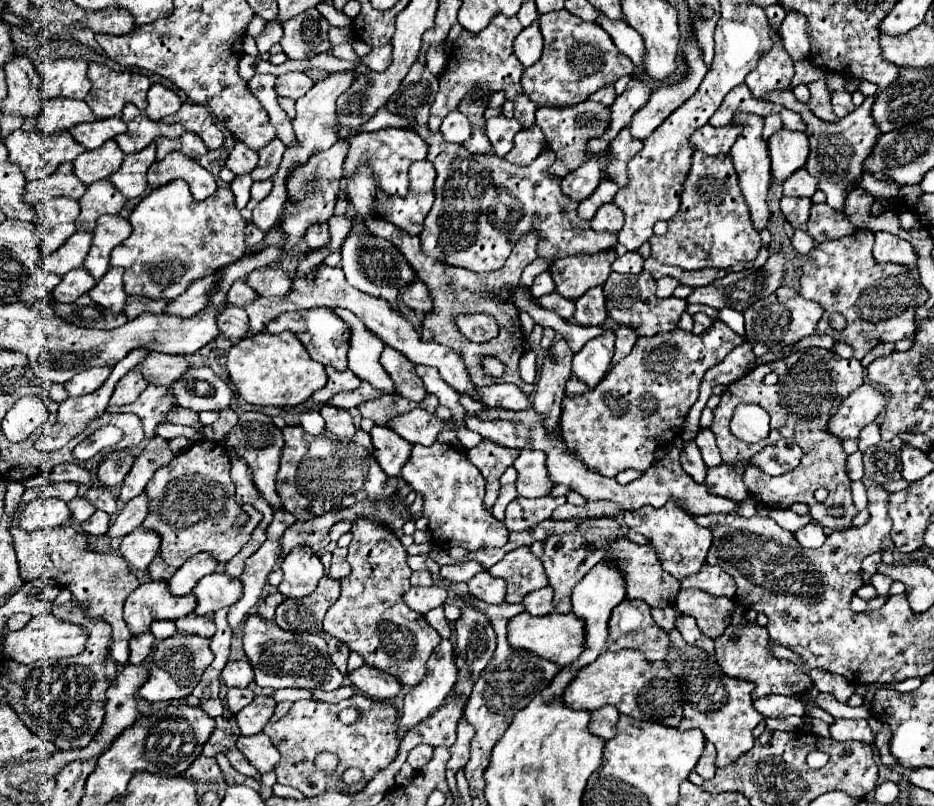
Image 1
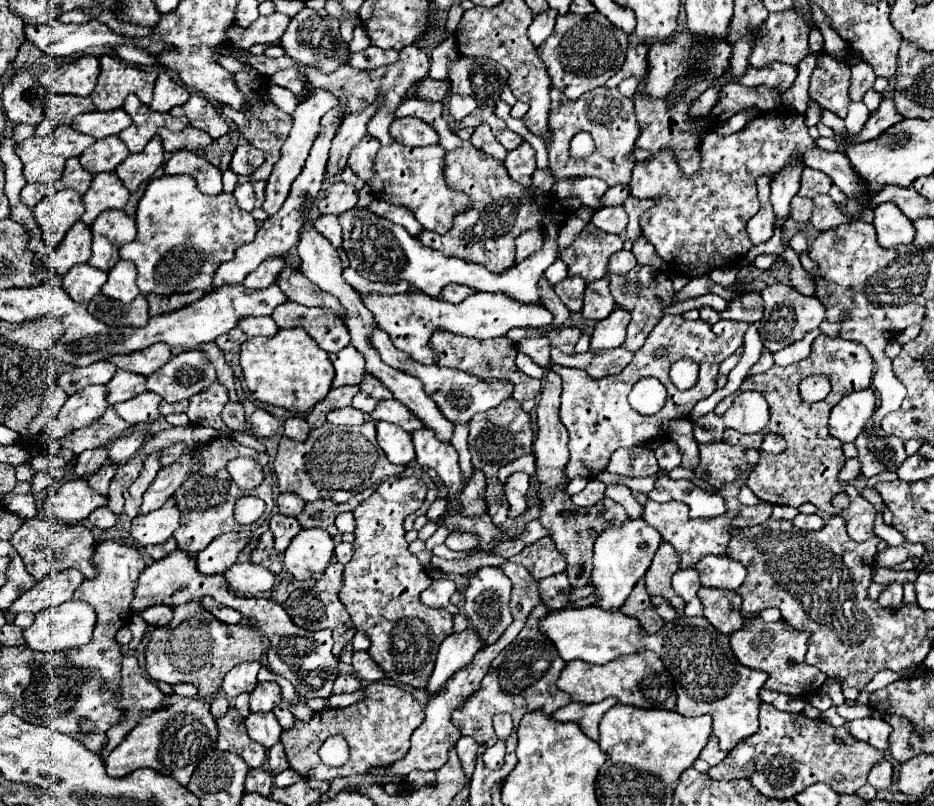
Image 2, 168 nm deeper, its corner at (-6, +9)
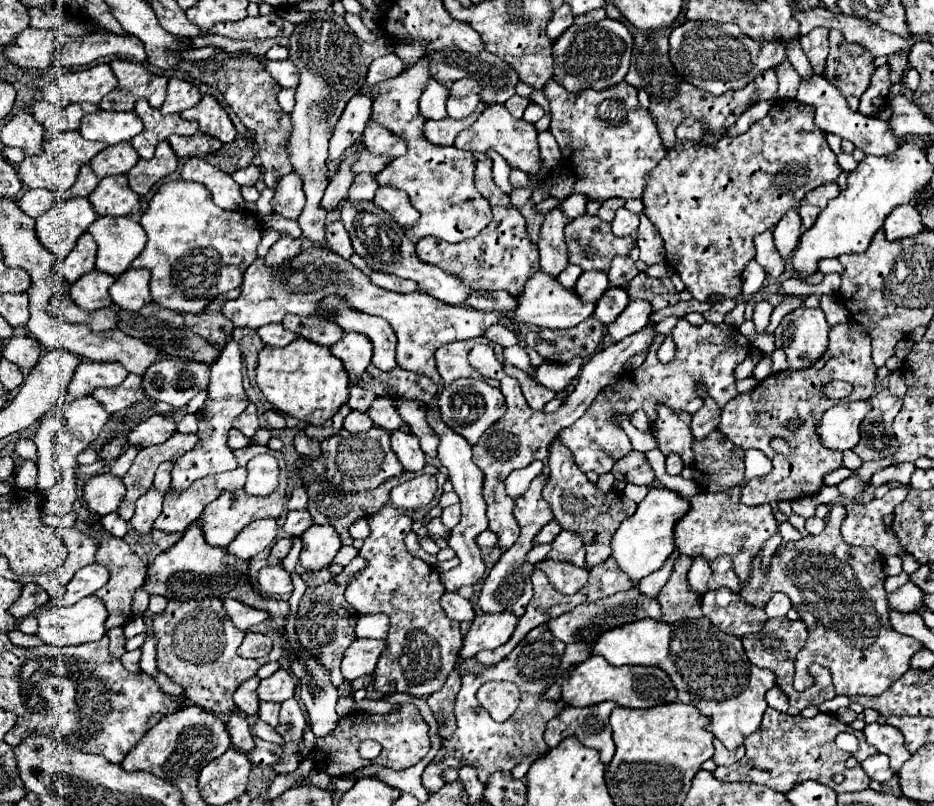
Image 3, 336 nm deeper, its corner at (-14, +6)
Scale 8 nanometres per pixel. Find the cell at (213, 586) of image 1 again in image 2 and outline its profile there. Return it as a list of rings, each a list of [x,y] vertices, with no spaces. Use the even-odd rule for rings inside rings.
[[[238,562],[224,574],[228,588],[234,588],[234,594],[238,596],[256,596],[262,592],[272,590],[276,576],[264,568],[262,564],[252,562]]]

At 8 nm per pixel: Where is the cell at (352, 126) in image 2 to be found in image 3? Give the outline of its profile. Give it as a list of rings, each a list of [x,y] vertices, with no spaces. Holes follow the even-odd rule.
[[[356,151],[356,153],[350,155],[350,157],[346,157],[346,159],[340,163],[338,171],[330,177],[330,183],[328,183],[326,193],[324,193],[324,197],[322,197],[322,207],[324,207],[326,211],[334,209],[334,207],[348,195],[348,187],[350,187],[352,181],[354,181],[354,173],[350,171],[350,167],[352,167],[352,163],[358,159],[358,155],[360,155],[360,151]]]

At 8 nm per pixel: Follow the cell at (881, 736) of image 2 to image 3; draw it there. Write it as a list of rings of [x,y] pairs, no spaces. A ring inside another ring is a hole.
[[[870,723],[864,727],[866,741],[874,745],[880,753],[890,757],[890,767],[892,771],[900,771],[902,763],[910,757],[910,753],[904,747],[904,737],[900,735],[900,729],[892,725],[882,725],[882,723]]]

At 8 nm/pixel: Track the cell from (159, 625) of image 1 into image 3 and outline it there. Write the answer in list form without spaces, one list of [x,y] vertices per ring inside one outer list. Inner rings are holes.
[[[150,597],[150,605],[148,605],[148,617],[154,617],[154,615],[162,615],[164,613],[164,609],[166,609],[166,605],[168,605],[168,601],[164,599],[164,597]]]

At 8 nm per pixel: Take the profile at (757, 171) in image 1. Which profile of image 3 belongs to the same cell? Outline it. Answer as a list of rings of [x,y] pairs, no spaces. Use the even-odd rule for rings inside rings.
[[[764,231],[764,233],[756,235],[754,245],[756,245],[756,261],[764,267],[764,271],[774,279],[780,277],[780,273],[784,271],[784,261],[774,247],[772,231]]]

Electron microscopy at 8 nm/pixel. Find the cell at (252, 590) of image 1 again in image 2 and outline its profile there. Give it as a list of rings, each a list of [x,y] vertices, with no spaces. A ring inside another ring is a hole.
[[[274,514],[270,518],[270,530],[274,534],[274,548],[276,554],[284,552],[290,546],[290,540],[300,532],[300,524],[296,518],[292,516],[282,516],[282,514]]]

